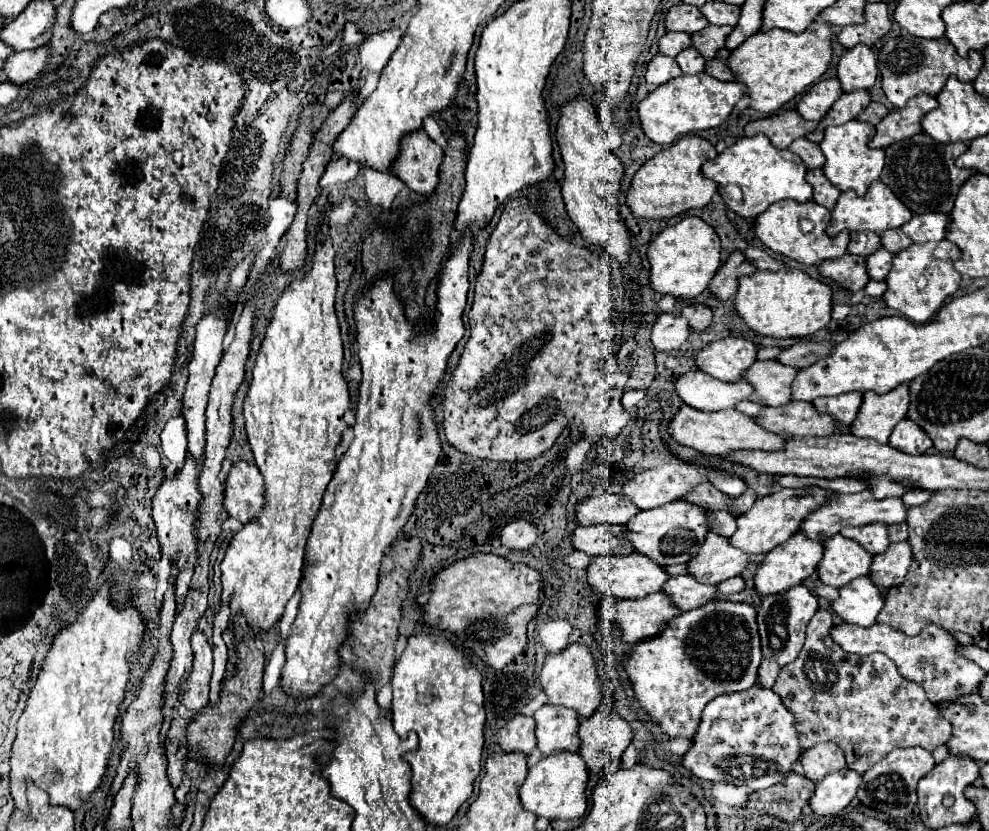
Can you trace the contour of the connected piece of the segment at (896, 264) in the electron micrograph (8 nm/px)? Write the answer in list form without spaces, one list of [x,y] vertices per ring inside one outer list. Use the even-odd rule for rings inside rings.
[[[928,241],[928,243],[912,243],[908,249],[900,251],[892,259],[892,269],[886,275],[886,293],[882,295],[886,305],[900,311],[914,323],[928,323],[932,315],[944,305],[948,297],[952,297],[960,285],[960,273],[954,271],[952,263],[960,257],[960,251],[954,243],[944,241]]]

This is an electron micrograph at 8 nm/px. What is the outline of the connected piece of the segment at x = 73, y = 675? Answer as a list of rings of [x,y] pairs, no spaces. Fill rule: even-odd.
[[[106,581],[88,601],[84,611],[80,611],[80,615],[70,625],[62,627],[56,633],[52,647],[46,653],[46,659],[36,677],[36,683],[26,699],[26,709],[18,719],[16,739],[10,755],[10,793],[16,807],[22,811],[28,811],[28,777],[34,781],[36,787],[48,793],[50,805],[64,805],[68,809],[76,809],[82,805],[88,793],[92,793],[100,785],[106,773],[106,763],[114,741],[114,723],[118,717],[118,707],[124,699],[124,689],[130,679],[128,653],[140,649],[144,633],[144,621],[132,601],[132,593],[126,593],[124,607],[118,607],[118,603],[110,597],[110,587],[112,583]]]

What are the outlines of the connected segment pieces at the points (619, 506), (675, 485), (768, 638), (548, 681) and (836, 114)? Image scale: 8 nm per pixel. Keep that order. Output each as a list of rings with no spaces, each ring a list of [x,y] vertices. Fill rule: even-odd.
[[[604,493],[604,495],[586,497],[584,501],[576,503],[574,519],[582,527],[596,525],[596,523],[622,525],[628,519],[632,519],[632,515],[636,515],[636,513],[640,513],[640,511],[636,511],[636,507],[632,507],[628,503],[628,499],[624,499],[622,495]]]
[[[682,461],[666,463],[666,465],[660,465],[660,467],[636,473],[630,481],[626,481],[622,485],[620,493],[624,497],[628,497],[632,501],[632,505],[636,505],[642,511],[656,509],[656,507],[662,507],[662,505],[666,505],[670,501],[680,499],[684,493],[688,493],[692,487],[696,487],[700,481],[704,481],[706,475],[708,475],[708,467],[698,465],[698,463],[682,463]]]
[[[796,585],[792,591],[784,591],[780,595],[764,597],[762,607],[758,611],[758,629],[760,629],[764,659],[772,659],[780,667],[792,663],[802,651],[806,625],[816,611],[818,611],[818,599],[804,585]]]
[[[572,643],[564,651],[546,655],[544,665],[538,673],[538,683],[548,697],[550,705],[564,705],[574,709],[580,717],[590,717],[602,703],[602,685],[598,681],[596,665],[590,651],[582,643]]]
[[[860,89],[860,91],[852,91],[852,93],[844,93],[834,105],[832,109],[828,111],[828,115],[818,123],[818,129],[814,133],[808,133],[806,139],[818,143],[824,135],[824,129],[828,125],[842,125],[842,123],[848,123],[852,119],[856,119],[870,103],[870,95],[868,91]]]

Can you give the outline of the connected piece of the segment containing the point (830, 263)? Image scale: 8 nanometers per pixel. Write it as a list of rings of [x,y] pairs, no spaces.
[[[842,255],[838,259],[828,259],[820,263],[818,273],[822,277],[832,279],[836,285],[842,289],[856,293],[868,283],[868,273],[866,273],[866,259],[858,255]]]

